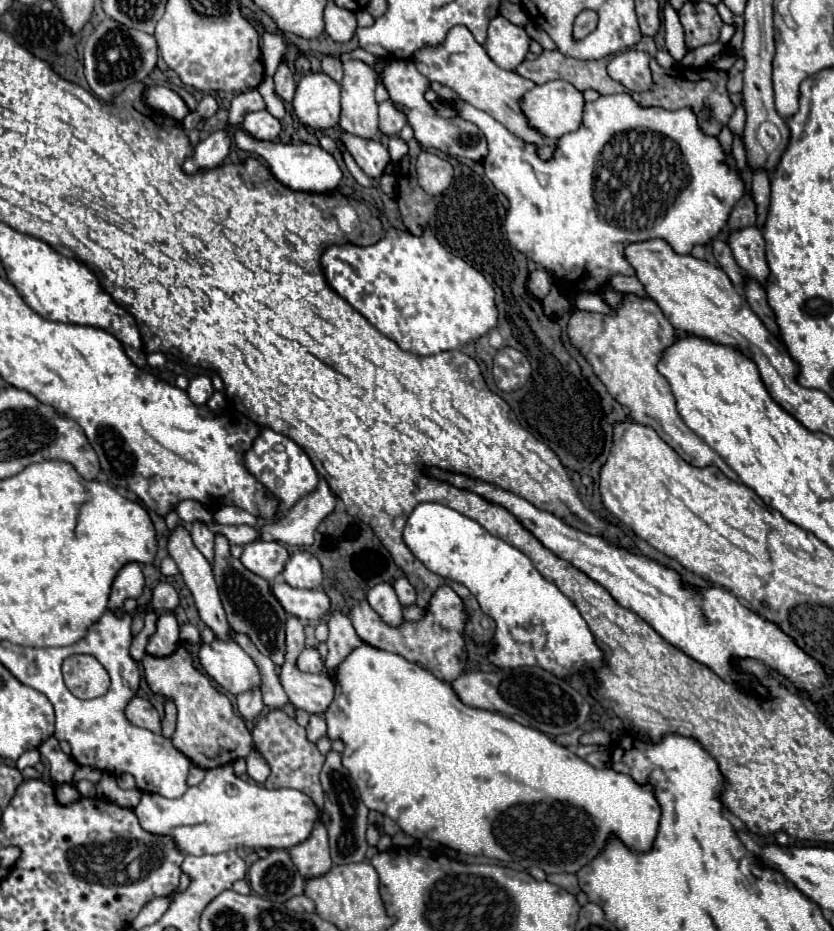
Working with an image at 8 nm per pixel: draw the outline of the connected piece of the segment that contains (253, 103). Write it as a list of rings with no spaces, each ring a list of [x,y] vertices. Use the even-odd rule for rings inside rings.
[[[258,89],[244,91],[244,93],[236,95],[234,101],[232,101],[232,105],[230,105],[230,123],[240,125],[246,113],[262,111],[262,109],[266,109],[266,105],[264,105],[264,99],[260,97]]]

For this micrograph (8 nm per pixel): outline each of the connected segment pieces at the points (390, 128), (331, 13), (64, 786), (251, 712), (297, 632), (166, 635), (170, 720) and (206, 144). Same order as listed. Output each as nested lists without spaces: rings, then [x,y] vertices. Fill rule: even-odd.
[[[392,101],[380,103],[380,131],[382,131],[384,135],[396,137],[404,125],[406,125],[404,113],[400,113],[400,111],[392,105]]]
[[[332,1],[326,5],[324,21],[326,21],[326,33],[338,43],[348,43],[354,37],[358,27],[354,13],[348,9],[336,7]]]
[[[60,783],[60,785],[56,785],[54,789],[56,789],[56,799],[58,799],[62,805],[80,799],[80,793],[78,793],[76,785],[72,785],[72,783]]]
[[[258,687],[246,691],[246,693],[240,693],[236,697],[236,705],[238,705],[238,711],[244,719],[254,719],[262,709],[264,709],[264,703],[262,703],[262,693]]]
[[[296,617],[286,621],[286,643],[304,643],[304,627]]]
[[[164,613],[158,617],[156,633],[150,637],[146,653],[152,657],[168,657],[178,649],[178,621],[172,613]]]
[[[166,701],[164,709],[166,709],[166,715],[162,719],[162,737],[170,739],[174,729],[176,729],[176,707],[174,707],[172,701]]]
[[[230,129],[216,131],[214,137],[208,137],[194,147],[192,155],[186,157],[186,161],[182,163],[182,171],[186,175],[194,175],[200,173],[202,169],[214,169],[222,165],[222,161],[230,151],[230,141],[232,141]]]

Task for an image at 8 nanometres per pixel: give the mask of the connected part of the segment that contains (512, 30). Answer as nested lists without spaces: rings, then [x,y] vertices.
[[[502,15],[490,21],[486,51],[498,67],[506,71],[514,71],[526,59],[528,43],[530,37],[526,35],[526,31],[522,27],[512,25]]]

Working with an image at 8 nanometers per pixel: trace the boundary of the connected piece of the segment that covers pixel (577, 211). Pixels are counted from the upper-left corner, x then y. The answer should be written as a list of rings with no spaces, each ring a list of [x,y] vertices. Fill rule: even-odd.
[[[614,93],[614,95],[604,95],[604,97],[598,97],[596,101],[592,103],[586,103],[584,105],[584,113],[582,113],[582,125],[578,131],[572,131],[572,133],[566,133],[562,135],[556,143],[554,143],[554,153],[550,159],[542,159],[538,155],[538,145],[534,143],[526,143],[524,139],[512,135],[502,123],[498,123],[494,117],[490,117],[488,113],[464,103],[460,107],[460,117],[472,121],[474,125],[480,127],[480,131],[486,135],[488,139],[488,155],[484,159],[484,171],[486,171],[486,177],[494,183],[494,187],[498,191],[502,191],[508,201],[510,201],[510,209],[506,213],[506,221],[504,221],[504,227],[506,227],[506,235],[508,235],[508,241],[512,243],[514,249],[518,249],[520,253],[524,253],[528,259],[532,259],[534,263],[538,263],[540,267],[544,267],[556,281],[556,285],[560,289],[564,289],[566,293],[598,293],[608,281],[612,275],[634,275],[634,267],[628,263],[626,255],[624,255],[624,247],[630,245],[630,243],[638,243],[638,241],[650,241],[650,239],[664,239],[674,253],[678,255],[688,255],[692,251],[694,245],[706,245],[710,243],[718,233],[720,229],[724,227],[724,221],[728,221],[728,213],[732,211],[732,207],[736,205],[736,201],[744,195],[744,183],[736,171],[736,167],[732,165],[732,157],[724,155],[722,149],[720,149],[720,143],[718,139],[714,137],[704,137],[698,129],[698,123],[696,123],[696,117],[690,109],[678,109],[678,111],[666,111],[662,107],[642,107],[638,105],[628,93]],[[522,161],[528,163],[532,167],[532,173],[534,173],[534,179],[530,179],[530,183],[526,181],[526,171],[522,169]],[[540,177],[548,177],[548,183],[546,187],[540,183]]]

